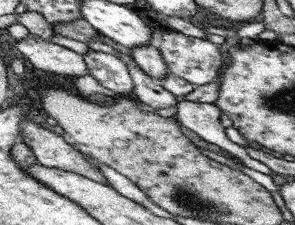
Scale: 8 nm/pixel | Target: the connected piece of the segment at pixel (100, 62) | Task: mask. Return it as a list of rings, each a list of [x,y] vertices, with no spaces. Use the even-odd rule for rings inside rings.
[[[91,50],[83,55],[84,63],[88,65],[88,74],[92,75],[103,87],[112,90],[115,98],[128,97],[134,91],[131,72],[120,59],[104,52]]]

